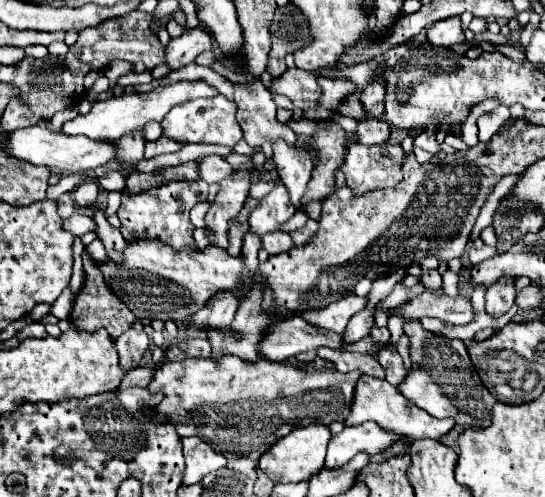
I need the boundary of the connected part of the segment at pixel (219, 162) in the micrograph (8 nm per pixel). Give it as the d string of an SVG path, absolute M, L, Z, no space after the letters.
M206 156L198 162L198 176L208 184L216 184L218 180L224 180L226 176L230 176L230 172L232 166L222 156Z

